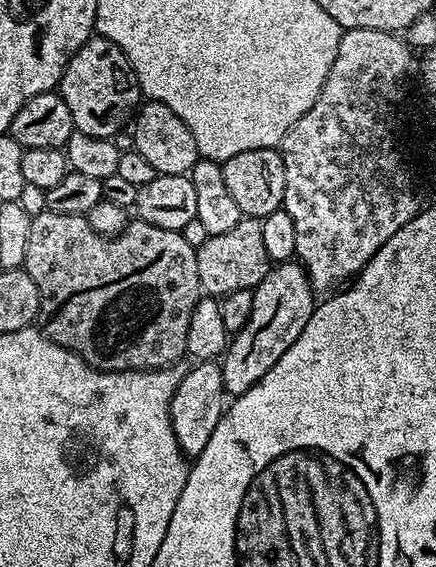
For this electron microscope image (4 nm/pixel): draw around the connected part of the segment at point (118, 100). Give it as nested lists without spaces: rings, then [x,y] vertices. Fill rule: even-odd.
[[[94,35],[75,51],[61,76],[61,97],[71,110],[71,119],[76,132],[96,137],[116,138],[121,128],[130,124],[135,110],[142,104],[141,84],[131,67],[127,55],[111,43],[111,39]]]

